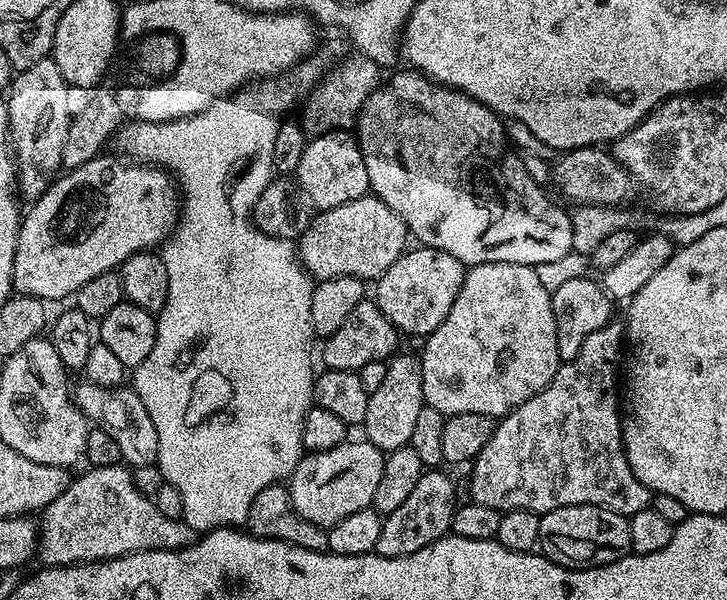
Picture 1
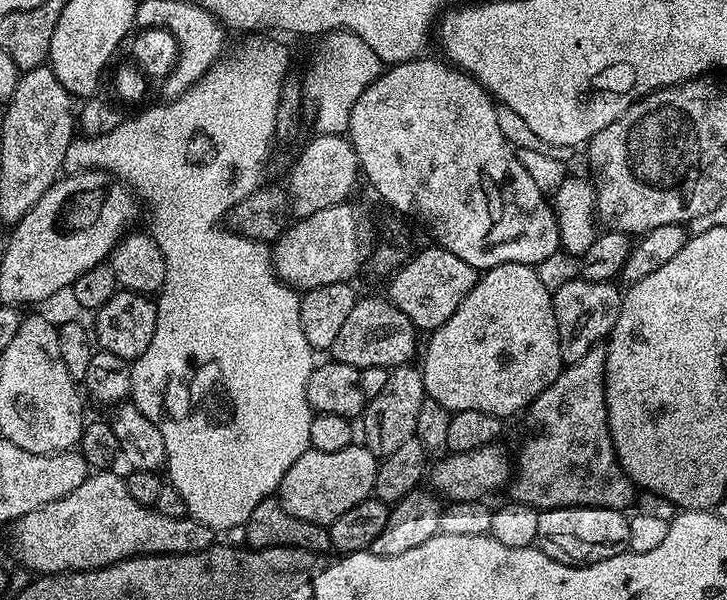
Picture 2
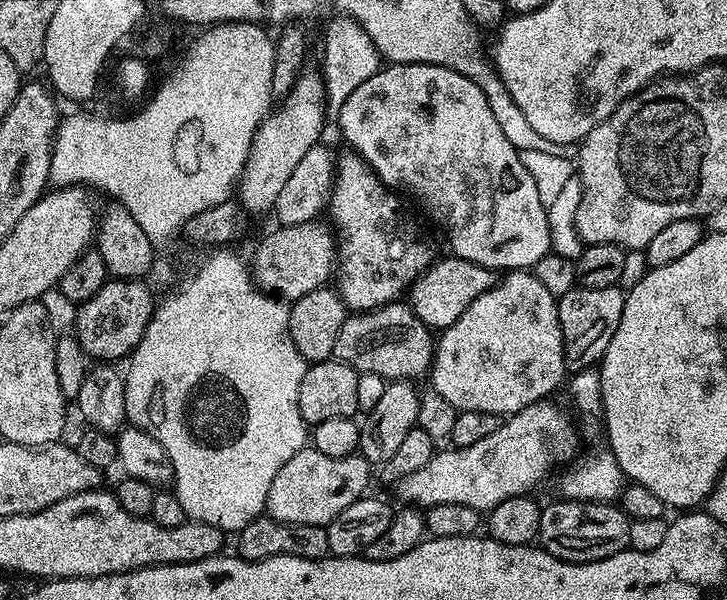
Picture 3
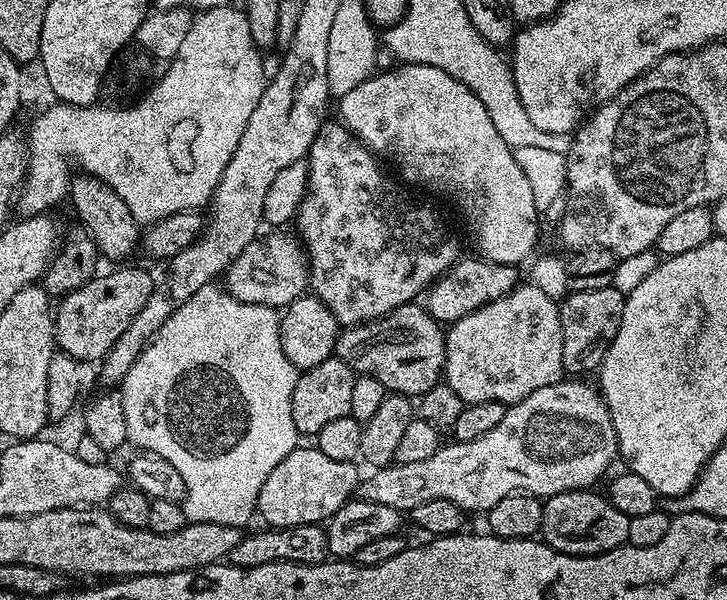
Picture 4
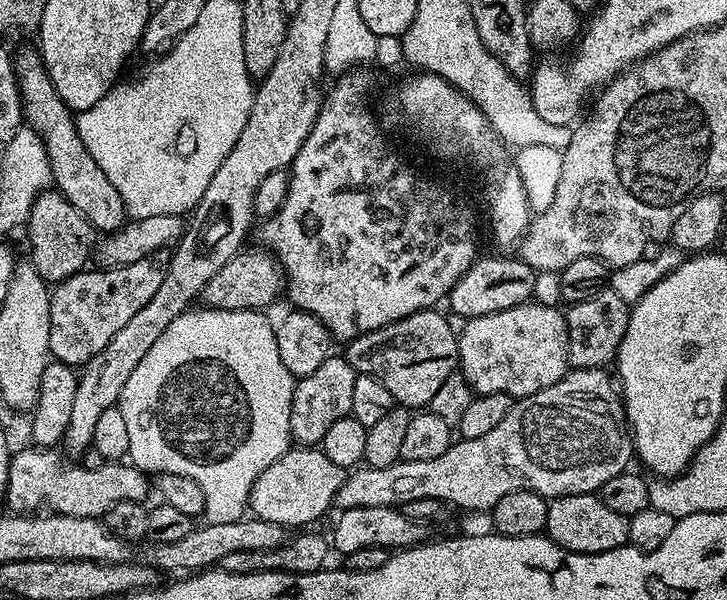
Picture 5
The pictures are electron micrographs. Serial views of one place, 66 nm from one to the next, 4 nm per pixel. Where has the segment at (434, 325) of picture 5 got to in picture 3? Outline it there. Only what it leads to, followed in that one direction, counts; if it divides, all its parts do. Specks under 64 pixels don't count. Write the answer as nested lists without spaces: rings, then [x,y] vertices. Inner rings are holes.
[[[404,302],[381,304],[368,312],[352,312],[345,315],[342,330],[334,342],[333,357],[349,364],[355,372],[378,374],[385,382],[394,380],[419,381],[419,376],[427,377],[432,370],[434,332],[427,328],[414,314],[414,310]]]

